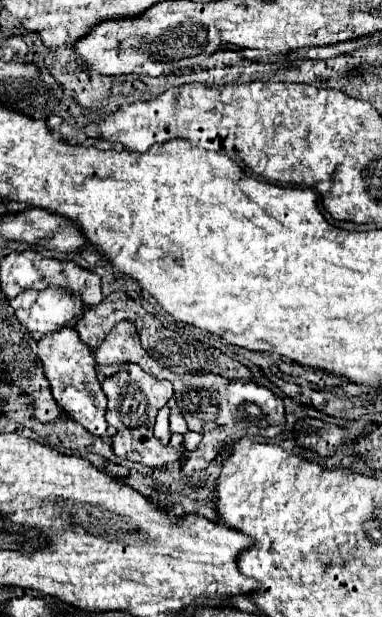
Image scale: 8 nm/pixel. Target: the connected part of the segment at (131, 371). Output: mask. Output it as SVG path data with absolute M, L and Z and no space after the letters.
M126 364L122 372L104 380L102 388L108 398L106 420L116 428L116 436L112 438L112 450L118 458L132 460L144 466L164 466L184 456L186 450L183 444L178 448L164 447L152 432L152 424L158 410L166 406L166 402L172 398L172 384L168 380L158 380L146 374L140 366Z

